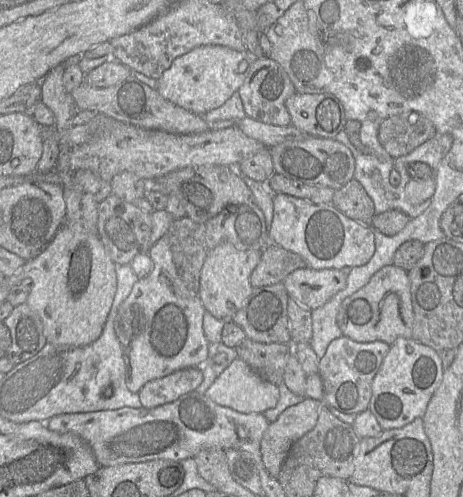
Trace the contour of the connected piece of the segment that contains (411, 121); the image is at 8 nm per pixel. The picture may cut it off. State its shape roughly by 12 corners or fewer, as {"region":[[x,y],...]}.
{"region":[[413,110],[390,116],[378,129],[393,158],[435,135],[433,123]]}

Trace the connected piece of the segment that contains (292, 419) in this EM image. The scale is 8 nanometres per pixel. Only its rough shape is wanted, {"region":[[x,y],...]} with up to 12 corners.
{"region":[[305,397],[269,424],[263,464],[278,477],[291,446],[315,427],[320,403]]}

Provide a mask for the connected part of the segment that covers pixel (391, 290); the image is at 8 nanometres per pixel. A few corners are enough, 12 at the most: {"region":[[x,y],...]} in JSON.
{"region":[[394,264],[344,299],[357,342],[411,338],[408,274]]}

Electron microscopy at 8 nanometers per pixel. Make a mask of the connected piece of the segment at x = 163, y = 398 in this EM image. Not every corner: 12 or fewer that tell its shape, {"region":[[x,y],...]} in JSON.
{"region":[[201,368],[180,369],[147,382],[143,408],[174,402],[202,381]]}

